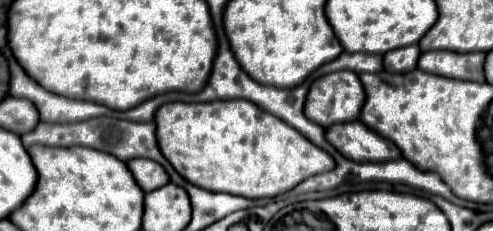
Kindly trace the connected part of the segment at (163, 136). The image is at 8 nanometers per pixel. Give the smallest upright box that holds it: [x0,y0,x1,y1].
[156,99,334,197]

